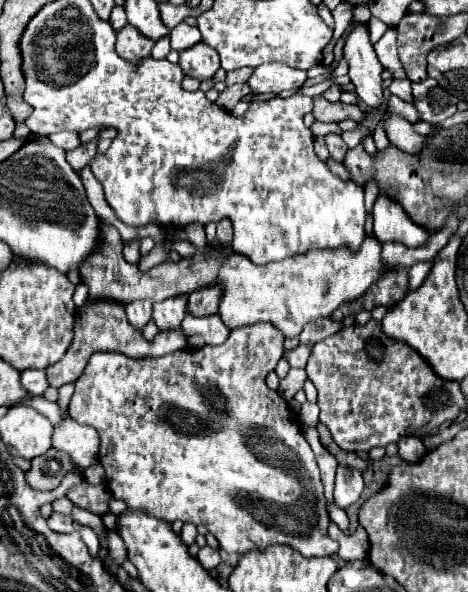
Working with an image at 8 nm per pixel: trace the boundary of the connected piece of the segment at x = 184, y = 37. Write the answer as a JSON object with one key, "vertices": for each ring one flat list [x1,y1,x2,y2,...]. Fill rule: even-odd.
{"vertices":[[184,22,178,24,176,28,172,28,172,32,170,32,170,44,172,44,174,50,190,48,190,46,194,46,200,40,202,40,200,30,196,26,188,26]]}

